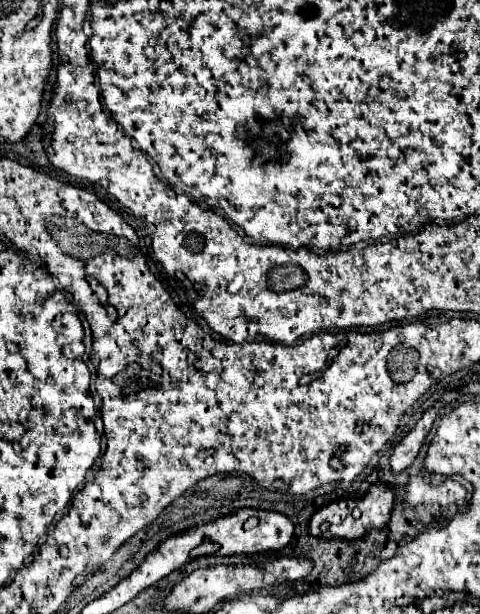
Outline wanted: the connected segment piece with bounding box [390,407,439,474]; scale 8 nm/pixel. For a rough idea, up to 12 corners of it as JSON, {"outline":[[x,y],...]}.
{"outline":[[431,407],[394,448],[390,468],[406,470],[418,456],[439,409]]}

